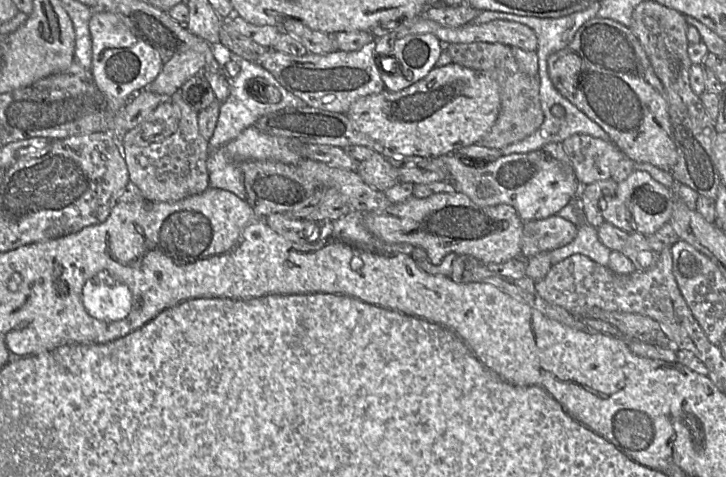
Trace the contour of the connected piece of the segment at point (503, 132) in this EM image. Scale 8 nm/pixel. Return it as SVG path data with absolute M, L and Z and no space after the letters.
M459 43L445 45L452 62L461 66L485 72L496 80L500 87L501 110L499 117L480 144L495 149L521 141L537 131L544 122L539 98L539 75L530 77L518 66L511 47L501 43Z

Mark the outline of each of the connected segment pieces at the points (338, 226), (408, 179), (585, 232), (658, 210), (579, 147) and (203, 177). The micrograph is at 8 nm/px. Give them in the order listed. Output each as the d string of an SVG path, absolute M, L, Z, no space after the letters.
M352 210L333 222L332 237L349 240L382 254L411 256L414 246L407 243L387 243L370 233L363 223L363 213Z
M379 153L359 162L357 173L367 185L382 192L400 183L430 184L445 177L416 166L394 166Z
M589 223L578 225L576 237L569 244L549 252L552 265L573 254L582 254L606 267L610 253L611 250L601 242L597 228Z
M634 170L625 180L618 183L615 193L601 202L604 221L627 233L652 235L673 213L674 194L671 189L656 181L649 173Z
M574 134L561 144L582 186L610 179L613 170L624 157L612 142L587 134Z
M180 91L169 99L179 112L179 125L175 133L163 141L147 146L123 146L129 180L148 201L176 202L210 188L207 170L209 140L203 138L199 131L198 112L183 100Z

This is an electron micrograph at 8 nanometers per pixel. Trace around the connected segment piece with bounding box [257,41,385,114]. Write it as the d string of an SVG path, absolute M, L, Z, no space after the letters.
M374 41L357 51L337 50L327 54L306 53L303 56L271 48L257 60L257 64L269 71L283 88L303 100L307 106L330 112L347 114L357 99L385 89Z

